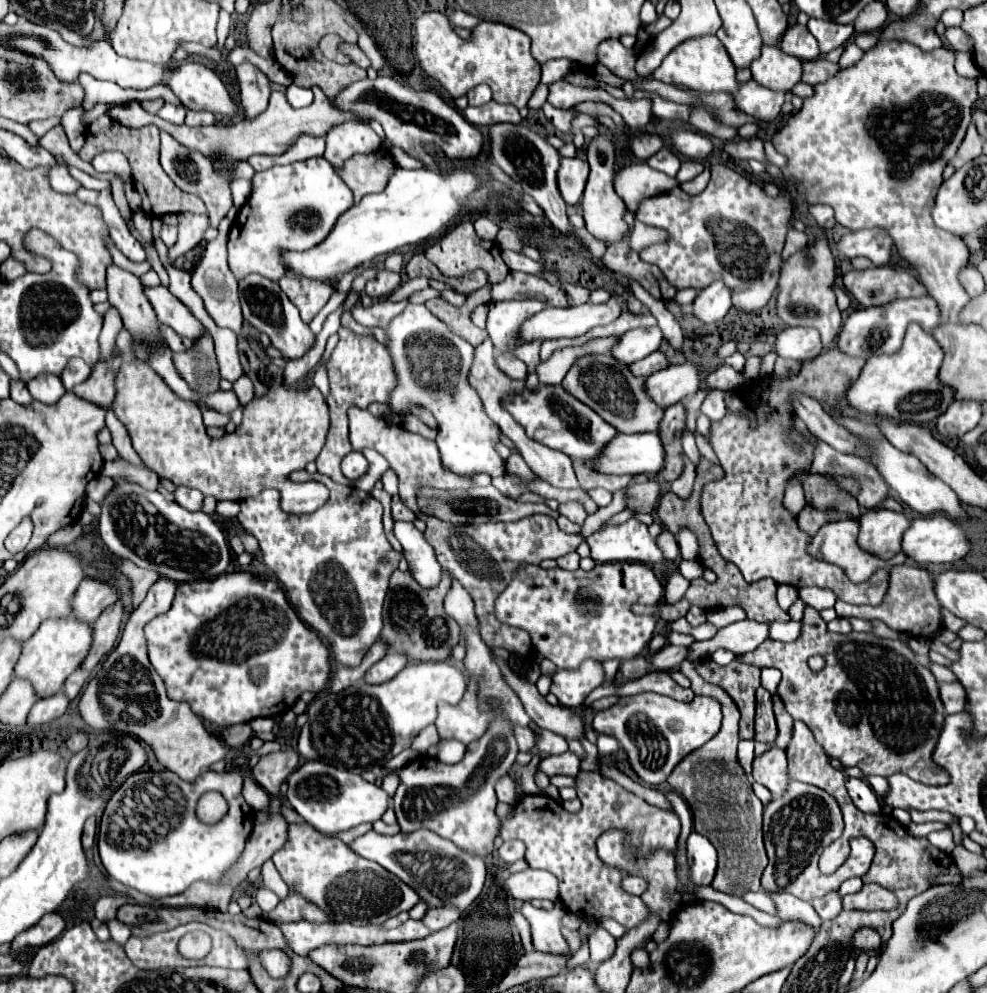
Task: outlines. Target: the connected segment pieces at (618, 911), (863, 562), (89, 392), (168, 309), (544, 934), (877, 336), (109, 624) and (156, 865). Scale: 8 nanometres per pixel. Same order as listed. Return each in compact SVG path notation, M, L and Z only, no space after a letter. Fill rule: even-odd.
M580 771L576 775L576 791L582 801L582 809L578 813L568 813L560 803L544 793L522 795L516 801L512 817L500 819L500 837L522 839L526 843L526 863L532 869L544 869L558 879L560 899L566 911L580 915L590 923L610 917L626 929L632 929L648 917L648 909L642 899L622 889L624 873L618 867L606 867L598 857L596 839L608 829L620 829L626 831L628 849L634 855L650 855L658 849L674 853L676 839L680 835L680 819L674 813L648 805L596 771Z
M846 519L842 523L826 523L812 537L812 543L808 543L808 555L816 557L816 559L824 559L826 563L836 563L842 571L846 571L846 575L848 575L848 579L852 579L852 583L864 583L870 579L872 571L878 571L880 567L892 567L892 565L906 561L906 557L902 553L894 555L888 561L880 561L880 559L864 553L856 543L856 535L858 535L858 523L854 523L850 519Z
M120 355L110 357L106 363L96 363L90 377L72 389L84 401L96 403L98 407L110 407L114 401L114 377L120 367Z
M148 287L144 289L144 293L152 303L158 321L172 327L180 337L200 339L208 333L208 329L190 313L190 309L182 301L178 301L166 287Z
M526 901L526 903L522 903L520 911L530 923L536 951L560 953L560 955L568 955L568 957L572 955L566 939L560 933L560 919L564 915L564 907L560 901L556 901L556 907L552 911L536 909L532 903Z
M920 297L920 299L898 299L896 303L890 303L886 307L858 309L842 325L836 347L840 351L844 351L846 355L860 355L864 359L872 357L872 353L874 355L878 355L878 353L892 355L902 347L902 339L904 339L906 327L910 323L918 323L924 331L932 333L936 327L940 327L938 303L932 297Z
M114 603L112 607L106 607L100 617L92 623L92 647L88 651L88 657L84 659L84 665L80 665L86 671L92 671L104 655L108 655L114 649L118 629L122 621L122 603Z
M138 771L130 775L110 797L98 833L98 853L104 869L110 877L132 887L148 897L170 897L184 893L194 881L220 883L224 873L236 863L244 851L244 843L254 827L254 811L242 797L242 775L238 771L204 771L200 779L188 783L182 781L172 771ZM218 791L228 801L228 813L216 823L206 825L196 815L198 799L208 793Z

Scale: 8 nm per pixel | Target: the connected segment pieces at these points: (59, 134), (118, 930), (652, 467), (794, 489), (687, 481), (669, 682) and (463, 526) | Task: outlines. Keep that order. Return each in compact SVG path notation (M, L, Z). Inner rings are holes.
M62 125L50 129L50 131L40 139L40 143L44 145L44 149L50 149L52 153L62 155L70 165L74 165L74 167L77 167L93 177L103 180L111 180L114 177L119 177L113 173L99 173L94 171L94 167L92 167L90 163L84 163L84 161L82 161L82 159L72 151L72 147L70 147L70 143L68 143L68 137L66 137Z
M118 919L108 921L108 929L110 929L110 933L112 933L112 939L114 939L116 943L120 943L120 945L124 945L124 943L128 941L128 937L130 937L130 927L128 927L126 923L118 921Z
M618 433L612 443L604 451L600 451L600 459L596 463L584 463L600 473L656 473L664 465L664 447L660 443L658 433Z
M800 483L788 485L786 493L784 493L784 507L788 507L788 511L792 511L794 515L798 515L804 505L806 505L806 499L804 499L802 485Z
M684 455L684 471L682 471L680 479L672 481L670 489L672 489L674 493L678 493L678 497L688 497L690 491L692 491L694 477L696 477L696 473L694 473L694 465L692 465L692 461Z
M652 671L652 673L646 673L640 679L628 681L624 685L604 683L598 689L594 689L586 697L584 703L592 703L600 697L608 697L608 695L636 695L636 693L644 693L644 691L654 691L654 693L660 693L660 695L668 695L668 697L678 699L678 701L692 701L694 699L694 691L680 687L670 677L668 671Z
M414 509L416 515L420 519L426 521L426 539L428 543L434 547L438 563L442 565L442 569L450 571L450 575L454 579L458 579L472 595L474 603L476 603L476 615L480 621L480 633L482 639L486 641L486 645L498 645L508 649L510 653L516 653L520 657L530 657L534 653L532 643L530 643L530 635L524 629L512 629L500 621L496 621L494 617L494 599L500 595L500 591L504 591L504 587L508 587L508 583L512 581L512 575L516 575L516 571L520 569L520 563L524 565L540 565L540 561L544 559L558 559L566 553L576 551L576 547L584 541L582 535L568 535L564 531L558 529L556 519L552 519L550 515L532 515L528 519L518 519L518 521L510 521L510 523L496 523L496 521L488 521L484 525L470 525L470 523L444 523L436 517L426 517L422 511Z

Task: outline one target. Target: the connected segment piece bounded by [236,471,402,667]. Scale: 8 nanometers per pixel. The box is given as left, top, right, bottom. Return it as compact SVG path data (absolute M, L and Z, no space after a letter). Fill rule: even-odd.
M294 471L292 481L320 481L328 487L330 497L324 507L306 515L292 515L280 509L280 493L276 489L266 489L260 495L246 499L240 503L238 523L250 535L254 535L260 543L260 553L266 567L276 575L278 583L284 587L288 601L300 615L300 619L310 625L314 631L326 637L328 647L336 663L344 667L356 667L366 651L376 643L382 631L382 603L388 591L388 579L392 571L396 571L402 553L394 551L384 535L382 527L382 503L374 499L370 493L360 491L350 485L340 485L326 475ZM386 557L388 563L380 563Z

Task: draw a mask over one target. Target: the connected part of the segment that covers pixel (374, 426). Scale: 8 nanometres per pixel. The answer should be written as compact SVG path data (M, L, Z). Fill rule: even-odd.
M352 407L348 411L348 419L350 419L350 443L352 443L354 451L362 451L366 447L372 447L388 459L390 469L394 469L400 479L400 499L406 505L416 505L418 487L440 487L440 489L458 489L458 487L470 489L470 487L474 487L470 477L458 477L454 473L448 473L448 469L444 469L444 465L440 463L438 447L434 441L424 439L422 435L416 435L416 433L410 433L400 425L388 425L384 419L378 419L370 411L364 411L358 407Z

